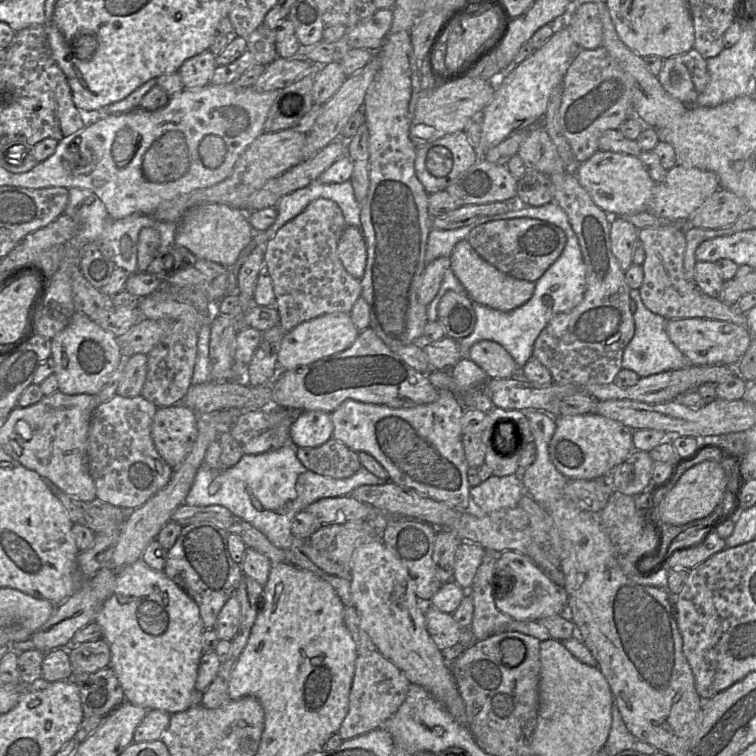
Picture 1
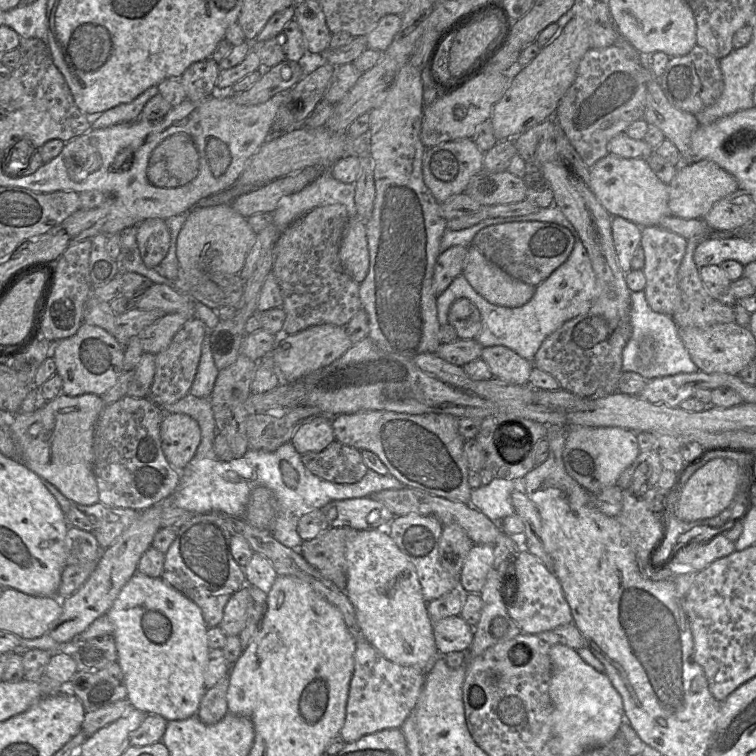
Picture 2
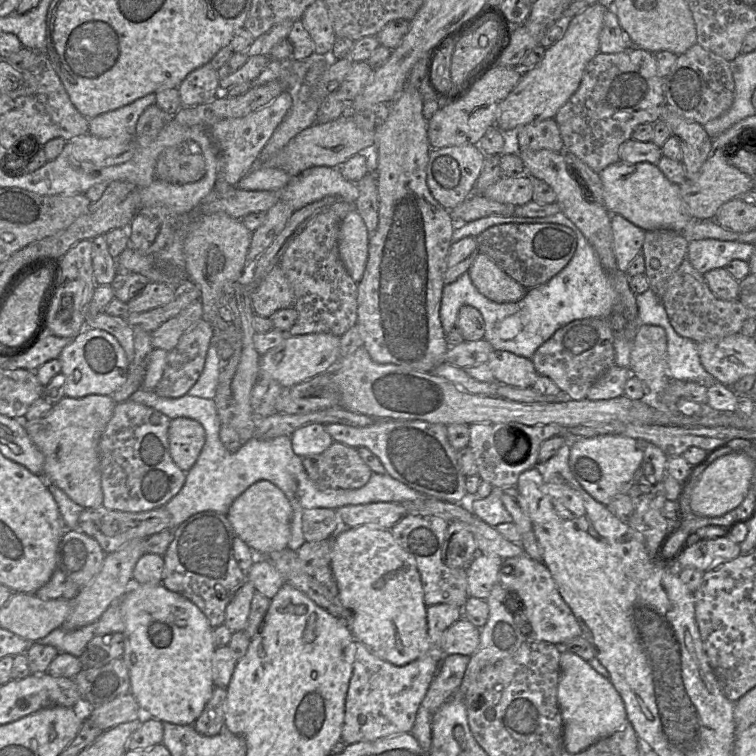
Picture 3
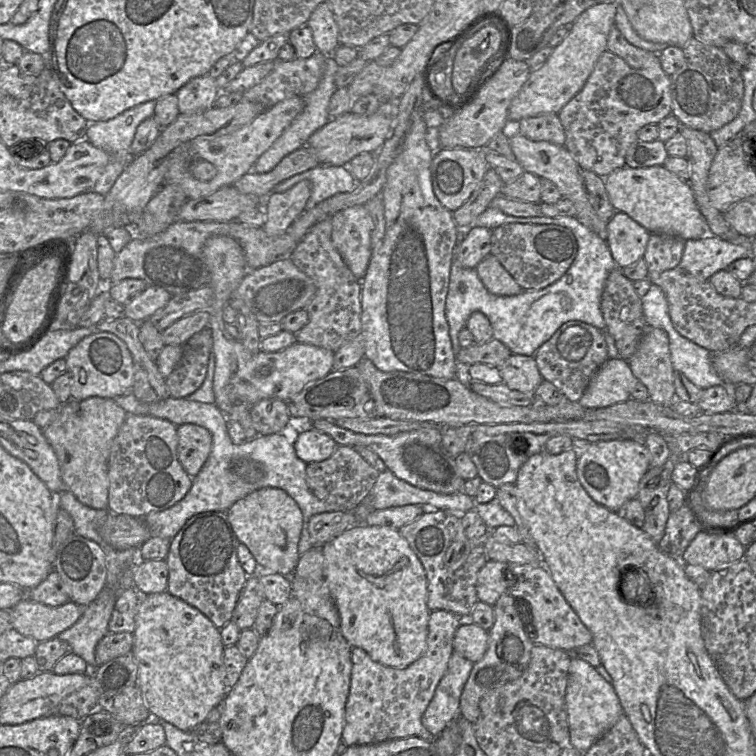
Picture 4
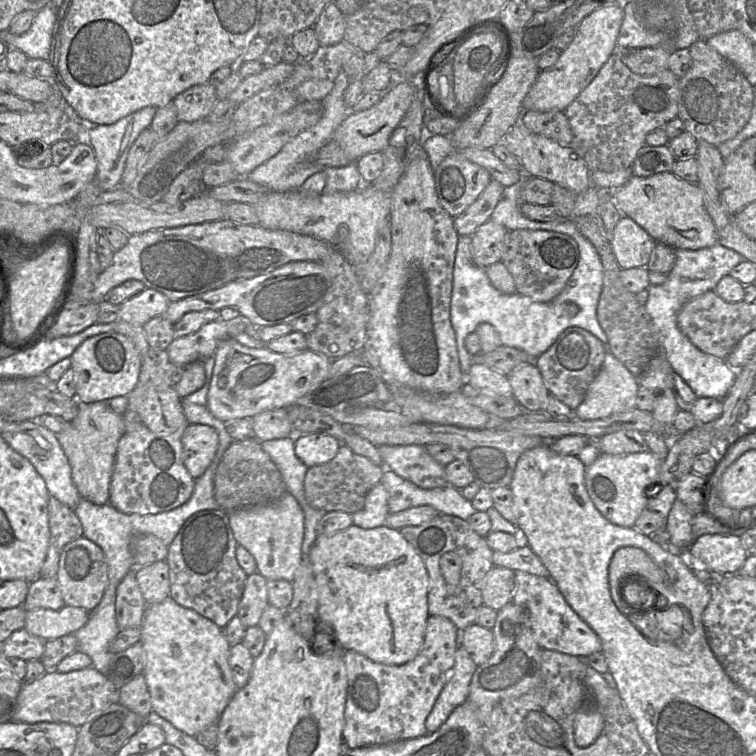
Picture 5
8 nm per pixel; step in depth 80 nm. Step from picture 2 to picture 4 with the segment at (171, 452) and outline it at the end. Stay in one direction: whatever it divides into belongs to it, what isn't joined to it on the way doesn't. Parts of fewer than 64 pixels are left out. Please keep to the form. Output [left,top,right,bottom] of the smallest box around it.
[177,424,212,478]

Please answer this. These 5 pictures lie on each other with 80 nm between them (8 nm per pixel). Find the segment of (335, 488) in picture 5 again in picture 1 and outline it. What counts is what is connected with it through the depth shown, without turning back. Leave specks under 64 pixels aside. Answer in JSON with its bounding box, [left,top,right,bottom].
[297,437,361,479]

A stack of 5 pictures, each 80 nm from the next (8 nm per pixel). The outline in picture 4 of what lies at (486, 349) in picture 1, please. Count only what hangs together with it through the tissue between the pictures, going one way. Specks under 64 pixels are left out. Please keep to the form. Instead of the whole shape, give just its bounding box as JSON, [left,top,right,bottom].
[498,354,544,394]

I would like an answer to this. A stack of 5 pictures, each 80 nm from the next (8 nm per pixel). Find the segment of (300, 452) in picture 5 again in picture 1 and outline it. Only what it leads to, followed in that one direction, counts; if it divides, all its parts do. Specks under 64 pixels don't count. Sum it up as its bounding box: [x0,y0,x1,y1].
[290,411,333,448]

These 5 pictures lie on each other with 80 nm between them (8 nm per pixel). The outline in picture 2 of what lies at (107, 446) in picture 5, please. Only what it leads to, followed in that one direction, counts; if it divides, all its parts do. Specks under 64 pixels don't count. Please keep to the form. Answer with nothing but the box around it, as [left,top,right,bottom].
[6,393,105,505]

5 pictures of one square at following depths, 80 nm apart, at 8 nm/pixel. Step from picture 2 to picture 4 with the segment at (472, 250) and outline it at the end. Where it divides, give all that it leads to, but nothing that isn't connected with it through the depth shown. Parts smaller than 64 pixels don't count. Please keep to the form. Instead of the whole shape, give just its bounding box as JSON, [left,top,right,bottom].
[475,254,523,296]

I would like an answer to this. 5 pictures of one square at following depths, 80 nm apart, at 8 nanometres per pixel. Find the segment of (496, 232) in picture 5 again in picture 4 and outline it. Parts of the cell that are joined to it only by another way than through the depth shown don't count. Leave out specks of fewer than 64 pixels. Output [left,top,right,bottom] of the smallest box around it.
[457,228,492,268]

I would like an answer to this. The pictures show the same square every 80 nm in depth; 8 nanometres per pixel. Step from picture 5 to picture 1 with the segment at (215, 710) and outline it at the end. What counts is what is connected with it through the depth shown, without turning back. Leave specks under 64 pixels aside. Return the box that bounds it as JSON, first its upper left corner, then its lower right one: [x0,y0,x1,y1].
[94,558,205,715]

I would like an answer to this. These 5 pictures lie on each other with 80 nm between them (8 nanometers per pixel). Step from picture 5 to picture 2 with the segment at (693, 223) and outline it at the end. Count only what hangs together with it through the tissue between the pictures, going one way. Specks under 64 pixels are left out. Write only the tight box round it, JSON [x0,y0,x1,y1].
[587,153,671,227]

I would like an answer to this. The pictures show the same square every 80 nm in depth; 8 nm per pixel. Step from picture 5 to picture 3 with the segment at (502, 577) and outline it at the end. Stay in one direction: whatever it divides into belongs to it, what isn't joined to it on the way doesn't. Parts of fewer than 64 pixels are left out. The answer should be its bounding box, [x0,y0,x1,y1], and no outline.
[466,553,503,600]

